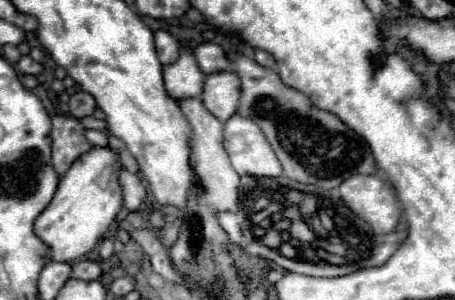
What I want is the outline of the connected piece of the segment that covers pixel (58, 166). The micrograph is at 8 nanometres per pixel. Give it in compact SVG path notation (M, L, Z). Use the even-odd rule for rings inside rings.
M54 115L52 117L52 163L58 175L64 175L68 167L82 153L90 151L90 143L84 137L86 129L82 123L70 115Z

